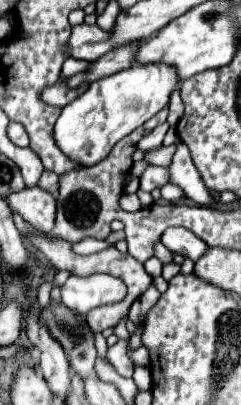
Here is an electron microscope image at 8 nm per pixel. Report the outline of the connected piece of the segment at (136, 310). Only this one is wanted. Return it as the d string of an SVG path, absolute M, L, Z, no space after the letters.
M151 285L151 287L131 305L129 321L135 323L135 331L133 331L133 335L131 335L131 345L133 345L133 349L135 349L135 347L141 347L141 331L143 331L143 325L145 325L145 317L147 317L147 313L149 313L149 309L157 303L159 295L161 295L161 293Z

